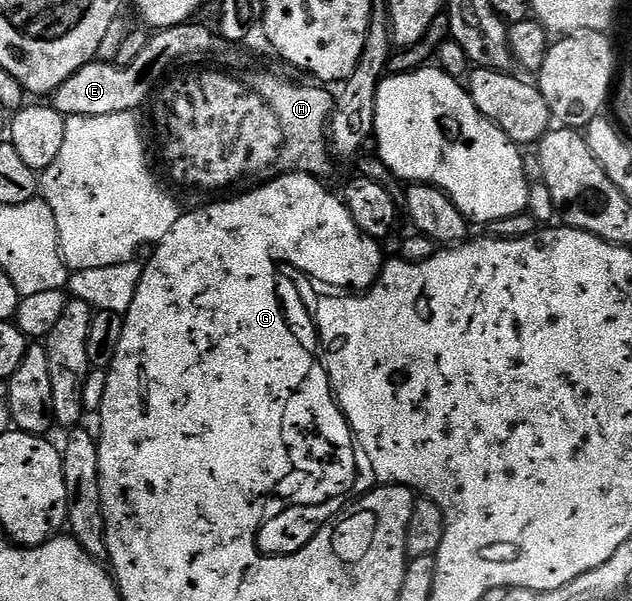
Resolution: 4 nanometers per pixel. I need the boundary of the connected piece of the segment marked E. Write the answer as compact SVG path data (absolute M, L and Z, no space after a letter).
M195 24L174 25L152 32L145 43L145 51L141 51L141 55L137 55L137 59L133 59L133 63L128 65L94 60L90 65L81 67L55 90L53 107L66 118L117 115L138 110L138 105L156 92L157 86L164 80L162 77L166 69L173 68L178 61L183 61L186 57L211 53L221 45L220 38L212 30L211 34L205 26Z

